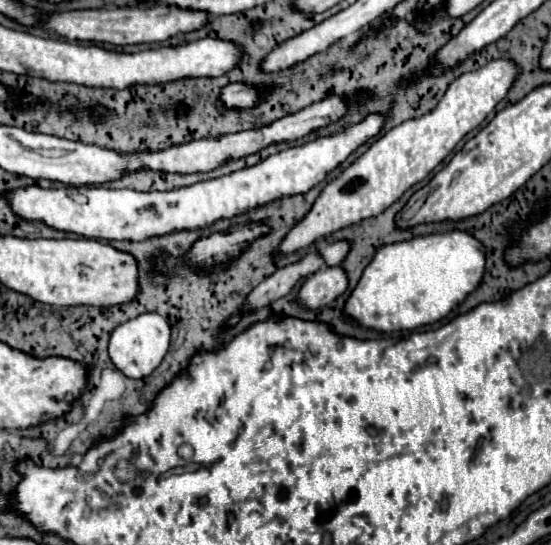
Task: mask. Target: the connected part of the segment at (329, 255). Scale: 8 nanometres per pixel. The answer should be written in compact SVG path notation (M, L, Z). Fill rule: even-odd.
M346 241L330 243L330 245L328 245L326 249L322 249L320 253L322 253L322 257L324 257L326 263L340 263L340 261L346 257L346 253L348 253L348 243L346 243Z

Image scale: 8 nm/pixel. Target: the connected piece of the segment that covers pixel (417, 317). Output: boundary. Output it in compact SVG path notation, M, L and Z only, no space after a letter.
M464 231L424 235L384 245L364 269L342 313L360 327L380 333L408 331L436 323L462 303L482 281L484 253L480 247L480 241Z

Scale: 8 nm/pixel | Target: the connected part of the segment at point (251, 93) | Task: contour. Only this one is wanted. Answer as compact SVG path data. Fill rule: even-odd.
M244 83L226 85L226 89L222 89L220 101L222 101L228 109L246 109L246 107L254 107L254 105L258 103L258 91L254 91L252 87L244 85Z

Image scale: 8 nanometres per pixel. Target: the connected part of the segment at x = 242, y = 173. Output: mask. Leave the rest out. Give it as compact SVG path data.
M368 115L362 123L356 123L342 133L322 137L300 147L288 147L276 155L266 157L258 165L234 171L230 175L200 181L188 187L164 191L164 193L138 193L132 189L106 189L106 187L64 187L42 189L30 185L16 189L8 195L12 211L24 219L42 221L48 227L78 233L90 239L122 239L122 241L146 241L150 237L162 237L174 231L196 231L214 225L220 219L232 219L256 207L268 205L280 197L302 195L318 185L332 169L336 169L358 145L378 135L384 125L382 115Z

